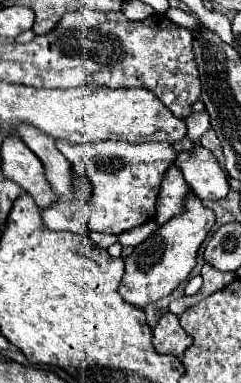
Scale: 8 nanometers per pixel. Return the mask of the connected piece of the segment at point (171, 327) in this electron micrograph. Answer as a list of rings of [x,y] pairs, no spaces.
[[[171,312],[163,314],[157,326],[153,328],[153,346],[159,354],[173,354],[177,358],[183,356],[185,348],[191,344],[191,338],[181,330],[179,318]]]

